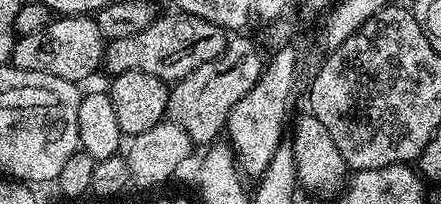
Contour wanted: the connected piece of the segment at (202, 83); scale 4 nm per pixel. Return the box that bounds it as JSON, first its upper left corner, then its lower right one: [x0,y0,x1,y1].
[168,35,263,147]

